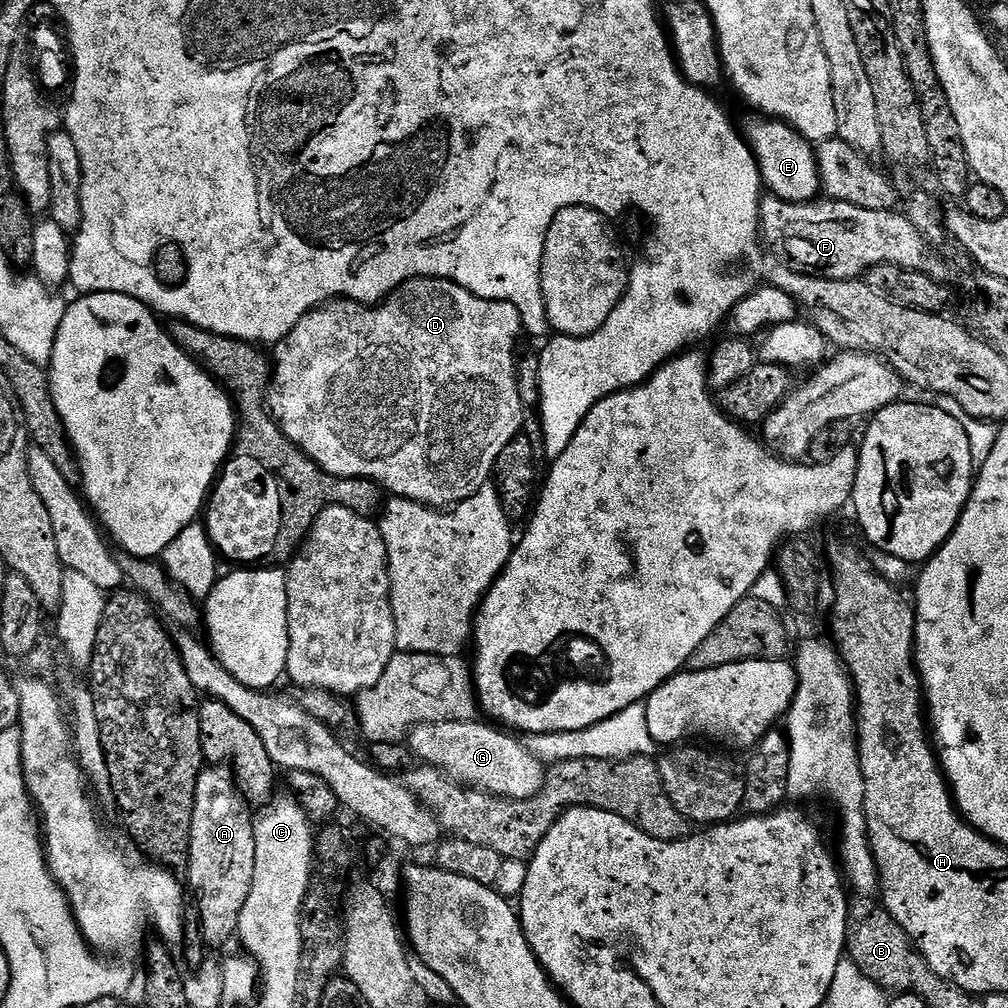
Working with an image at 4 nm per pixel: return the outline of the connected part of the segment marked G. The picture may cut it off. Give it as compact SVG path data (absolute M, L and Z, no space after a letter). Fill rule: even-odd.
M455 720L419 724L408 733L406 743L421 765L436 768L461 786L491 792L493 796L505 796L508 800L525 800L541 792L546 783L546 765L543 761L530 754L527 743L520 741L519 744L515 735L491 723L480 723L476 720Z

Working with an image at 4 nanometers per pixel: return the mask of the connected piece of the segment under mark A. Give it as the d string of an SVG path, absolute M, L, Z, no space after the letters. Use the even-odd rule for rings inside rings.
M208 766L194 790L194 822L190 826L187 887L196 895L200 928L205 945L224 944L240 930L242 906L254 882L254 816L248 801L236 789L231 771Z

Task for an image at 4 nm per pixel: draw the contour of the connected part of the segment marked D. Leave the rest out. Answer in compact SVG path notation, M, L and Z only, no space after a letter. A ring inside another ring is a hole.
M416 276L400 285L375 306L343 298L329 300L327 304L307 312L290 330L290 334L286 334L286 338L282 338L274 346L266 401L271 419L280 423L287 439L298 445L321 470L332 476L373 480L382 486L385 493L402 500L413 500L415 504L424 504L428 508L452 510L463 506L466 498L478 494L478 490L482 490L493 479L498 454L506 450L506 446L515 436L521 435L526 409L518 394L516 381L516 339L519 338L524 324L525 317L520 315L511 300L483 300L470 294L470 290L458 286L453 280L443 280L437 276Z

